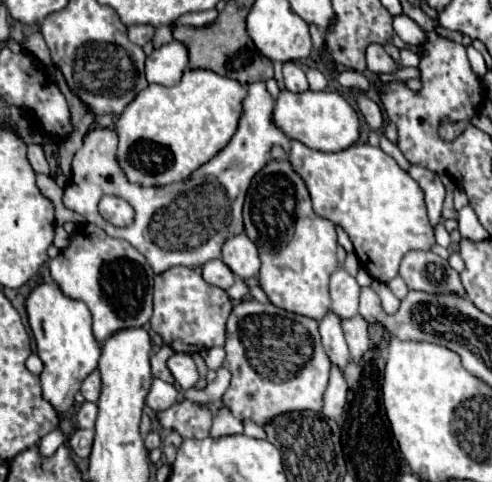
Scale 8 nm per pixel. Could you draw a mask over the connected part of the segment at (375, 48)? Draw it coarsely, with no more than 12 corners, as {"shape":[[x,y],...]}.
{"shape":[[382,45],[366,51],[368,69],[376,75],[398,71]]}

